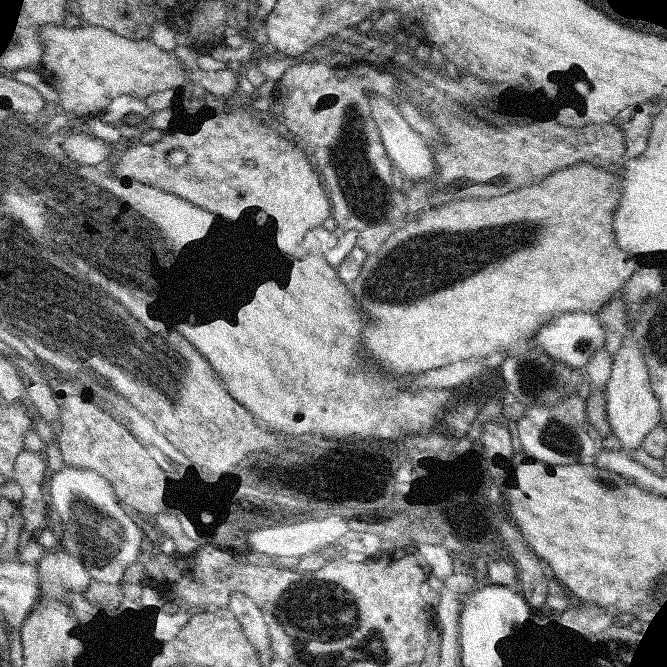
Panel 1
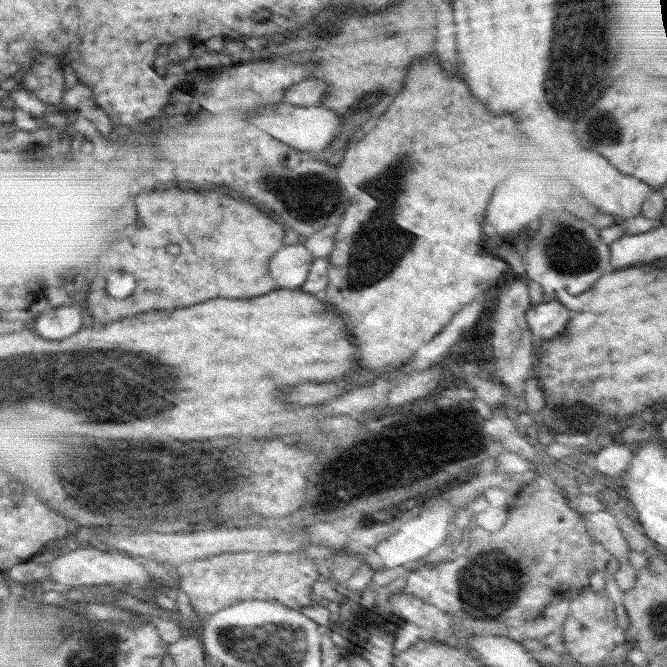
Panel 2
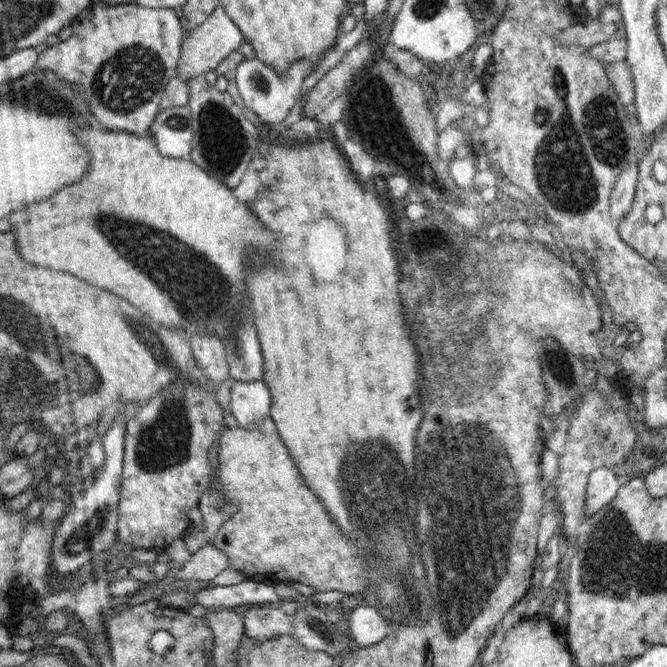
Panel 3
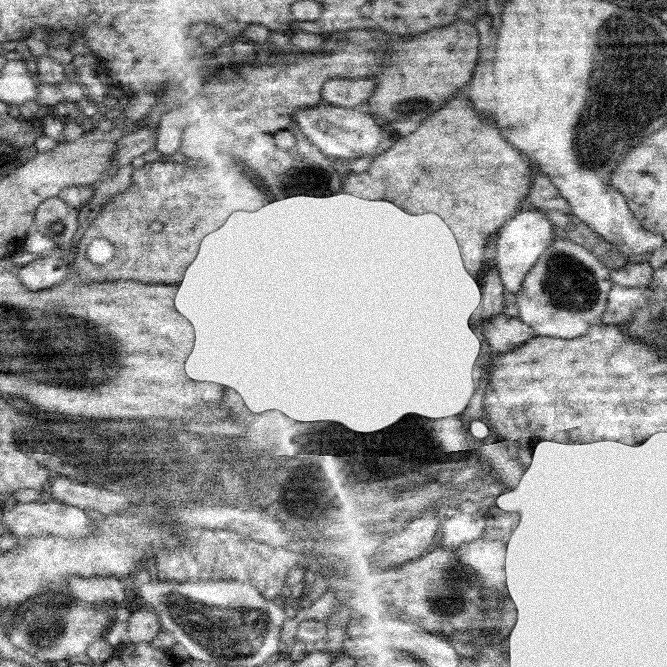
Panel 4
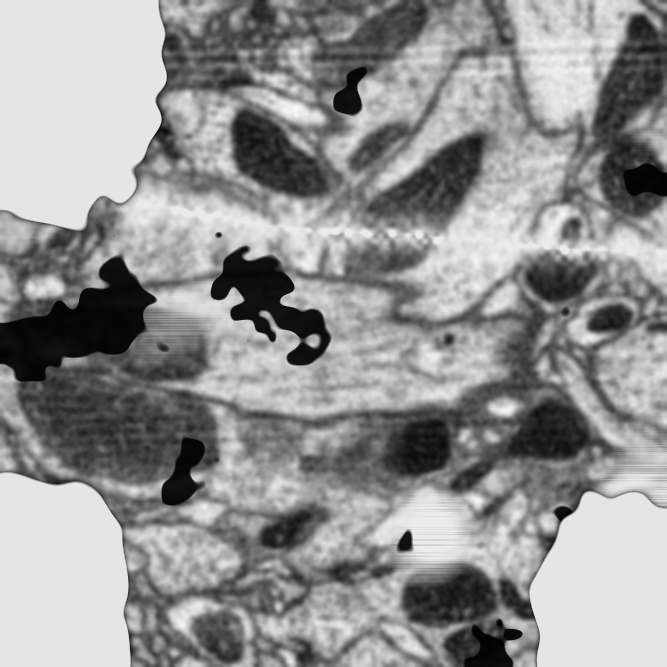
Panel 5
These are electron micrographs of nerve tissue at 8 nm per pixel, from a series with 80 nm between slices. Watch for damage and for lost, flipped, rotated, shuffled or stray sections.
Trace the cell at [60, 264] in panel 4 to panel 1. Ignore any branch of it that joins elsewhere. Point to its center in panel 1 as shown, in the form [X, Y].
[83, 147]

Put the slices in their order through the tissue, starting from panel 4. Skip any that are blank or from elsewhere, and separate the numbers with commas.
4, 2, 1, 5, 3

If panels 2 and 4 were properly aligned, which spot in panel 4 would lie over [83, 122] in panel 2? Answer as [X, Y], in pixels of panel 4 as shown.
[92, 85]

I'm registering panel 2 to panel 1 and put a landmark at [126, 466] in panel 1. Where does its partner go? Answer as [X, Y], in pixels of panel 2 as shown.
[250, 579]

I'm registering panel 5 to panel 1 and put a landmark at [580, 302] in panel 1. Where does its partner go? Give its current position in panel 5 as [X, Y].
[538, 204]

